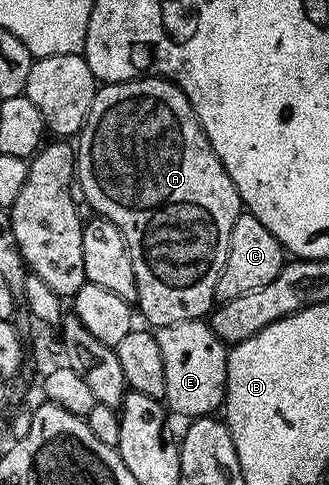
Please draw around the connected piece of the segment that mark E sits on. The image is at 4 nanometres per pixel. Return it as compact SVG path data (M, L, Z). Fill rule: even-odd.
M203 319L162 327L155 331L155 335L159 351L162 352L166 377L163 399L167 409L171 413L186 416L185 418L207 417L215 413L227 397L227 385L230 381L230 354L227 345Z

